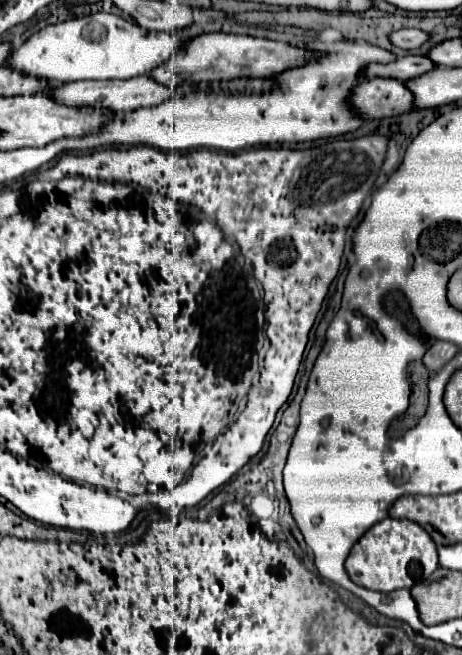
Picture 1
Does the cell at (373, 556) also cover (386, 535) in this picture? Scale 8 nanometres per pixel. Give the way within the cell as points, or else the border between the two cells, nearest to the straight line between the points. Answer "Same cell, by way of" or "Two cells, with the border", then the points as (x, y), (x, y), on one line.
Same cell, by way of (378, 546)

